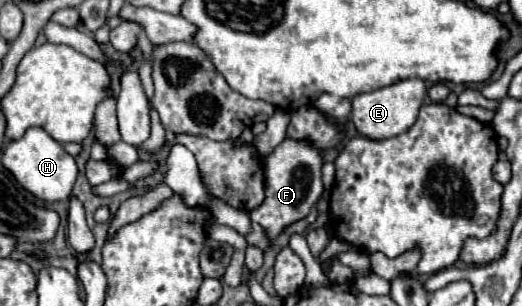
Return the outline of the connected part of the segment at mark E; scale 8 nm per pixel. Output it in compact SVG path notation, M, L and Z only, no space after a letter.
M406 79L388 87L380 87L372 93L362 93L352 99L350 119L356 131L366 139L390 139L414 125L418 119L418 111L426 97L426 85L422 79Z

